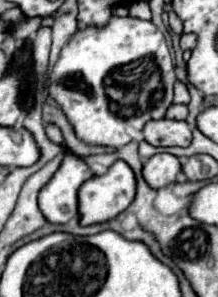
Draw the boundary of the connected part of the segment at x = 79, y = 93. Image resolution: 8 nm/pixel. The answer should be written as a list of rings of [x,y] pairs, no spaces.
[[[125,16],[111,18],[111,22],[103,28],[85,28],[71,36],[51,70],[49,94],[57,100],[57,104],[73,124],[77,138],[87,144],[121,148],[131,140],[141,140],[145,122],[161,120],[165,116],[165,110],[173,100],[173,84],[175,72],[163,32],[153,22]]]

